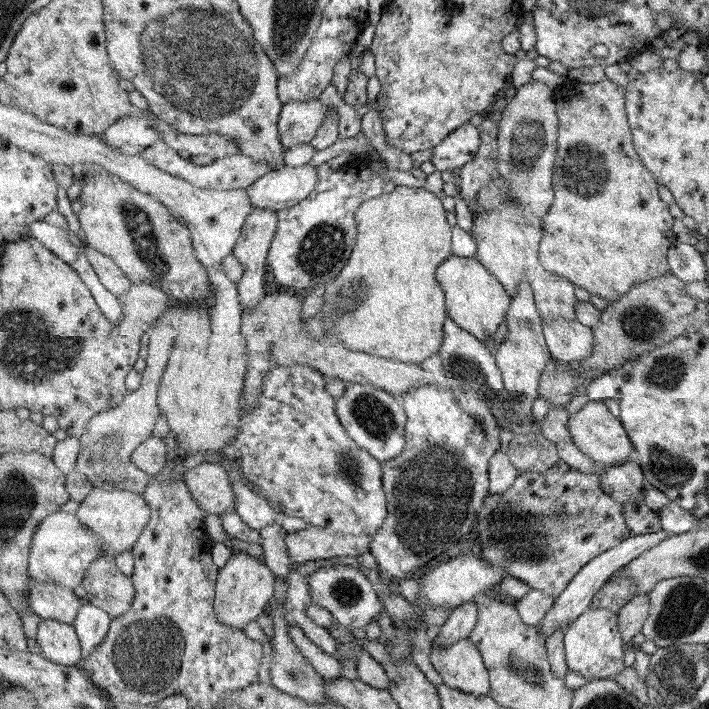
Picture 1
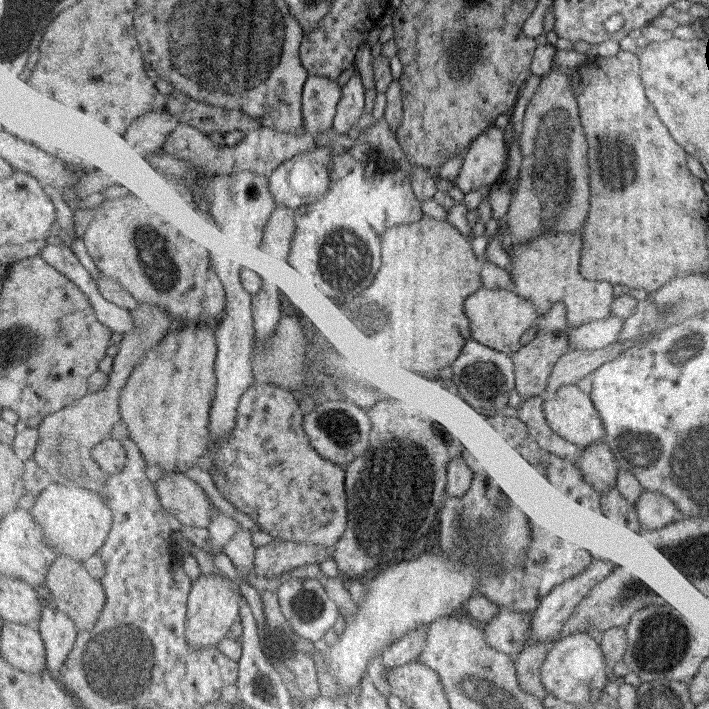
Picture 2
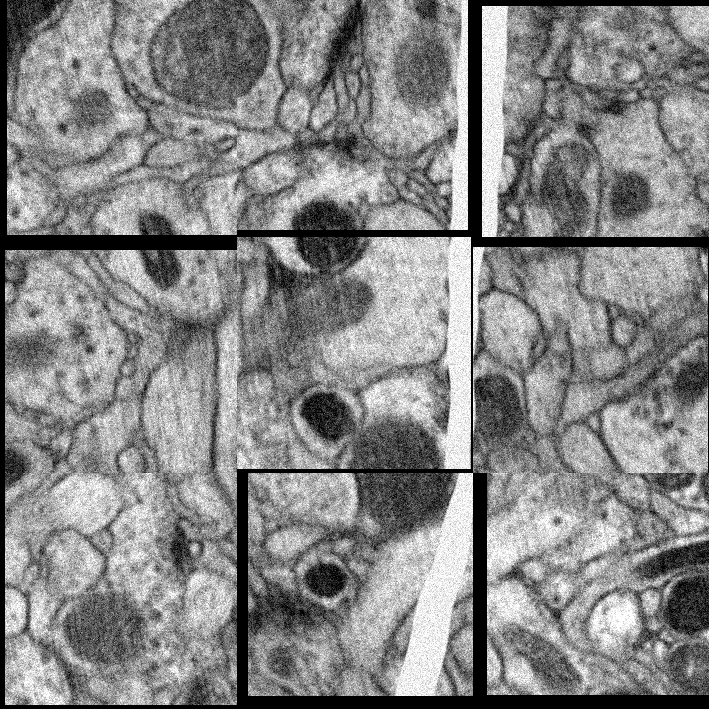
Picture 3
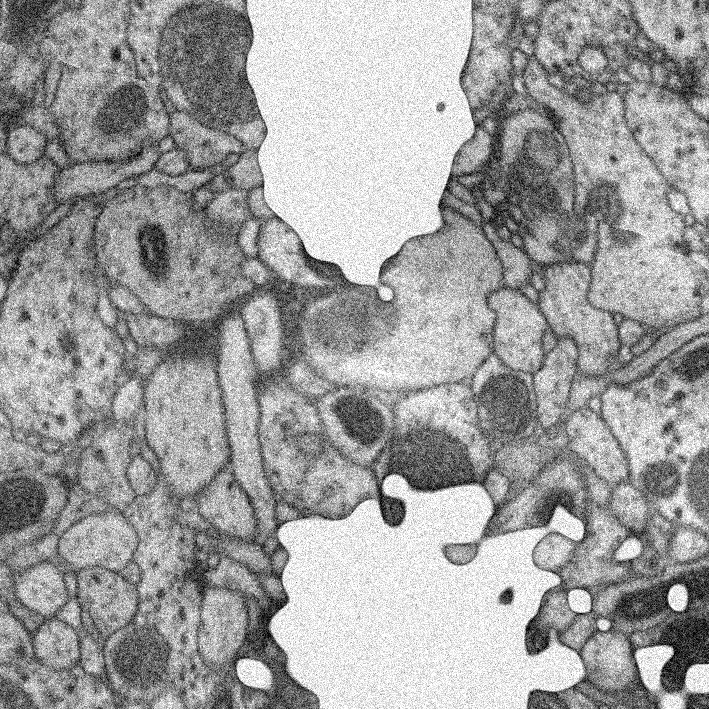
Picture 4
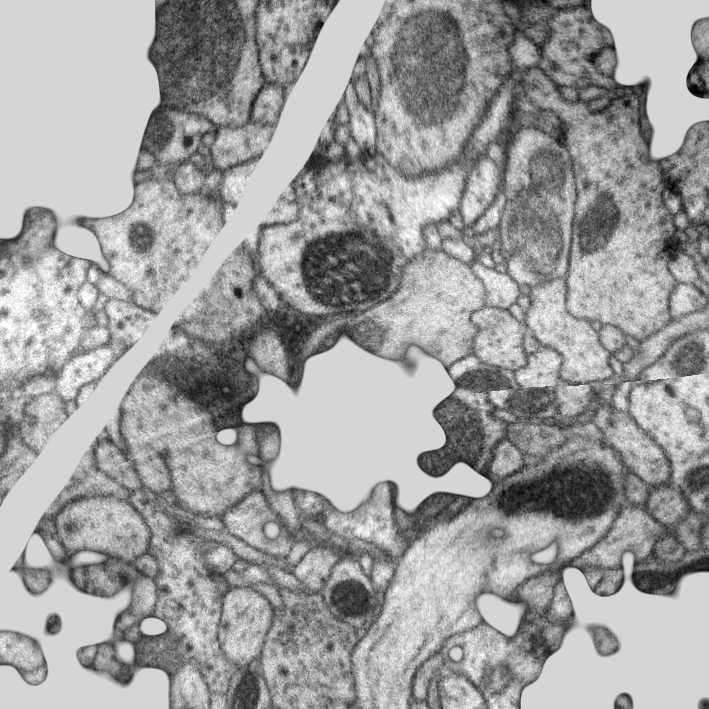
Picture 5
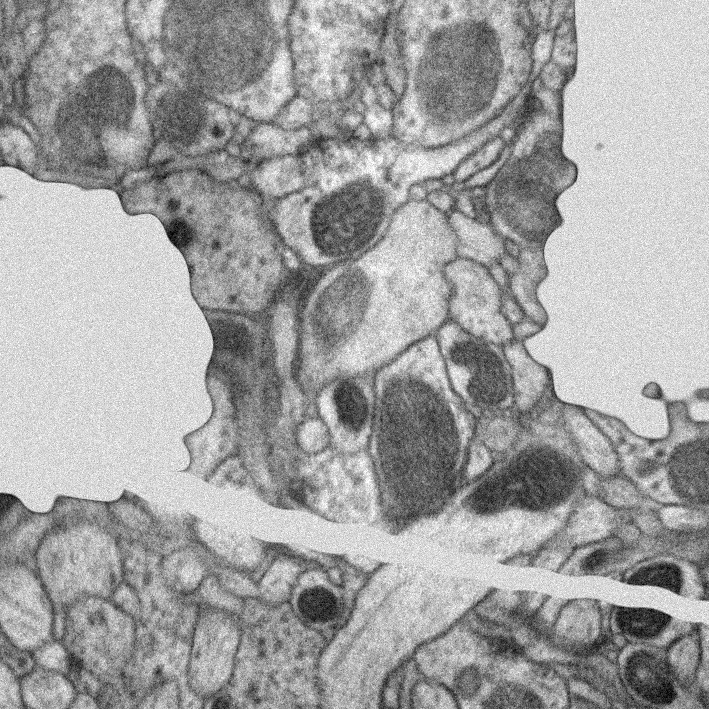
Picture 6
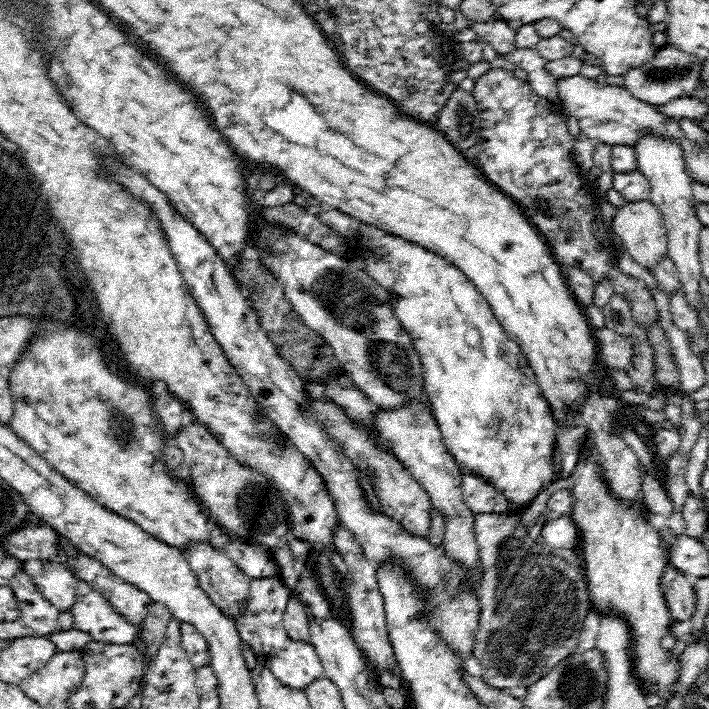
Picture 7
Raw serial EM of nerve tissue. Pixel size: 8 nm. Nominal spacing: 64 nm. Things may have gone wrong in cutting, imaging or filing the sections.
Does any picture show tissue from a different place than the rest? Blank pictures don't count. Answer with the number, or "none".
7

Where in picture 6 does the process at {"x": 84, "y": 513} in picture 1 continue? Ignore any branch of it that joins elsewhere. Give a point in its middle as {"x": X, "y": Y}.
{"x": 97, "y": 562}

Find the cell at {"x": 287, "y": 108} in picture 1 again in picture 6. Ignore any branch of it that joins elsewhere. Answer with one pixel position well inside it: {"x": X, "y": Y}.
{"x": 298, "y": 114}

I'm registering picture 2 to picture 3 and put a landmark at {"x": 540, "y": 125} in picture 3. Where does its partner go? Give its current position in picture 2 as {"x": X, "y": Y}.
{"x": 529, "y": 90}

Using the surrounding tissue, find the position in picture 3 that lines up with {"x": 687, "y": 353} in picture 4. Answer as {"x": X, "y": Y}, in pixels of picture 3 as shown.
{"x": 684, "y": 360}

